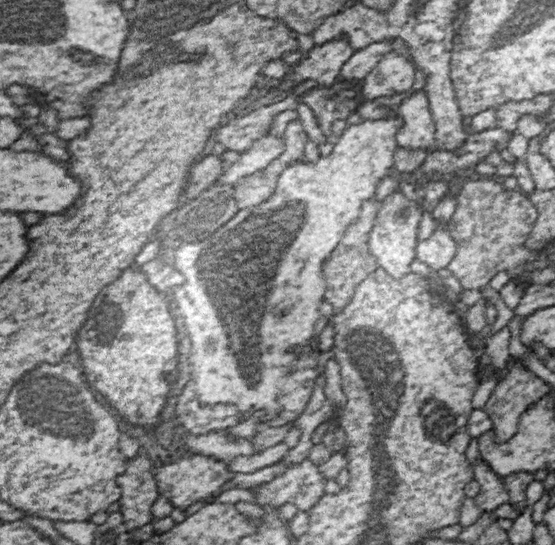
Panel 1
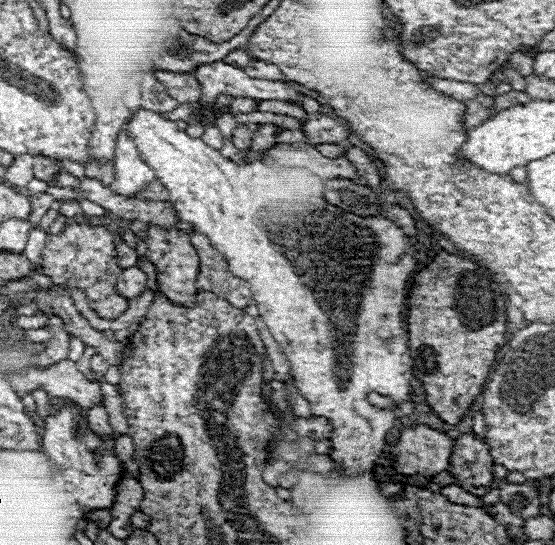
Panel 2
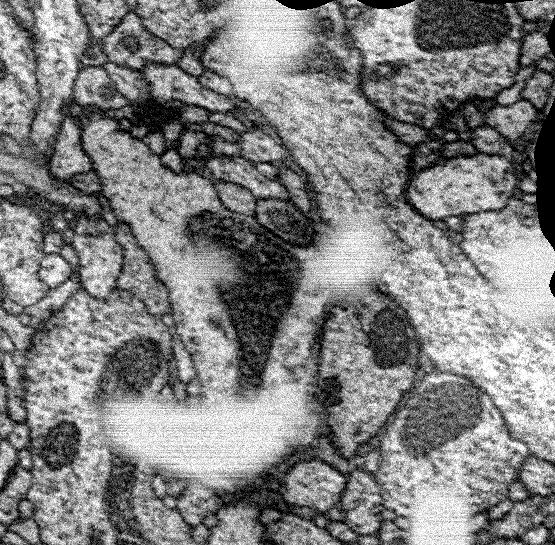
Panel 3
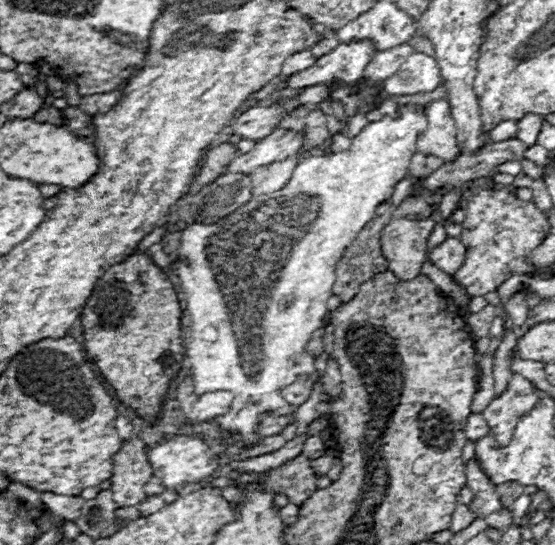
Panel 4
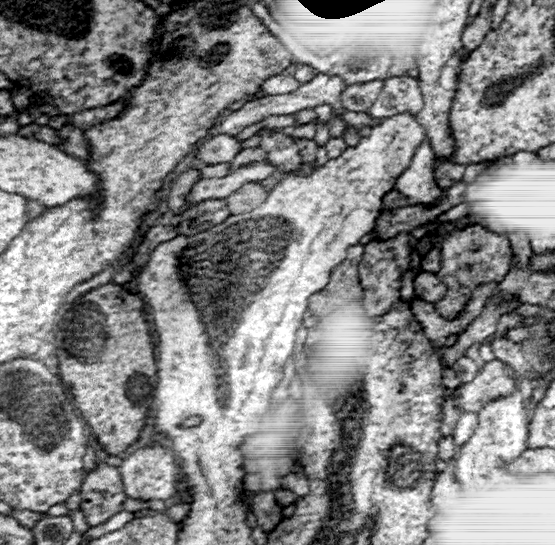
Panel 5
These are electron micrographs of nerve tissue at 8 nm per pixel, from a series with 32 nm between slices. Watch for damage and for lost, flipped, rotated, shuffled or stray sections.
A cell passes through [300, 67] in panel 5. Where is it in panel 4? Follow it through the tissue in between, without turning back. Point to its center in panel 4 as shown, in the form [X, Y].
[329, 41]

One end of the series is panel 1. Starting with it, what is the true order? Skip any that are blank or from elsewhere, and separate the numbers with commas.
1, 4, 3, 2, 5

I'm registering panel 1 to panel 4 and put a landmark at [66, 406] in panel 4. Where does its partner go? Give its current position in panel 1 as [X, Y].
[69, 432]

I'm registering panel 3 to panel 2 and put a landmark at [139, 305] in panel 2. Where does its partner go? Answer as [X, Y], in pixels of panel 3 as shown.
[57, 294]

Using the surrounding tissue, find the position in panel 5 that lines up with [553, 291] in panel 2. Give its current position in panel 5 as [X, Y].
[6, 325]

